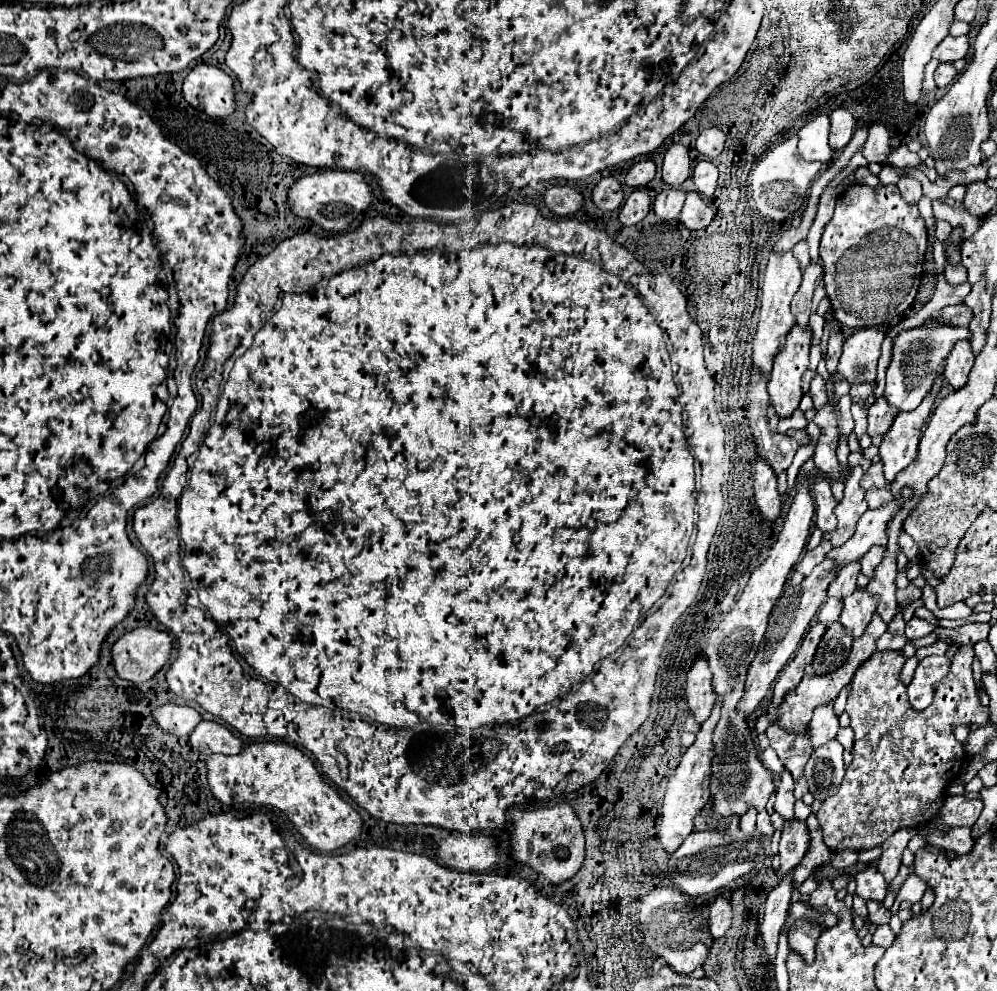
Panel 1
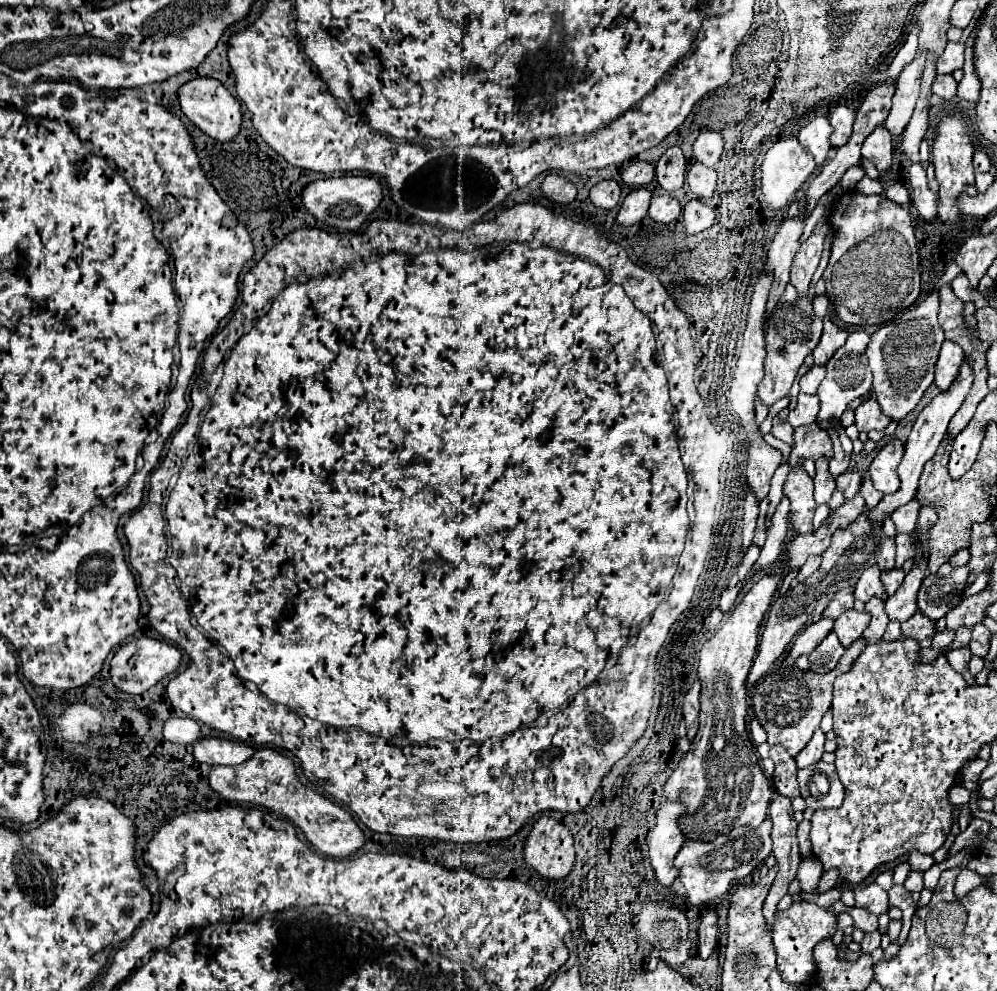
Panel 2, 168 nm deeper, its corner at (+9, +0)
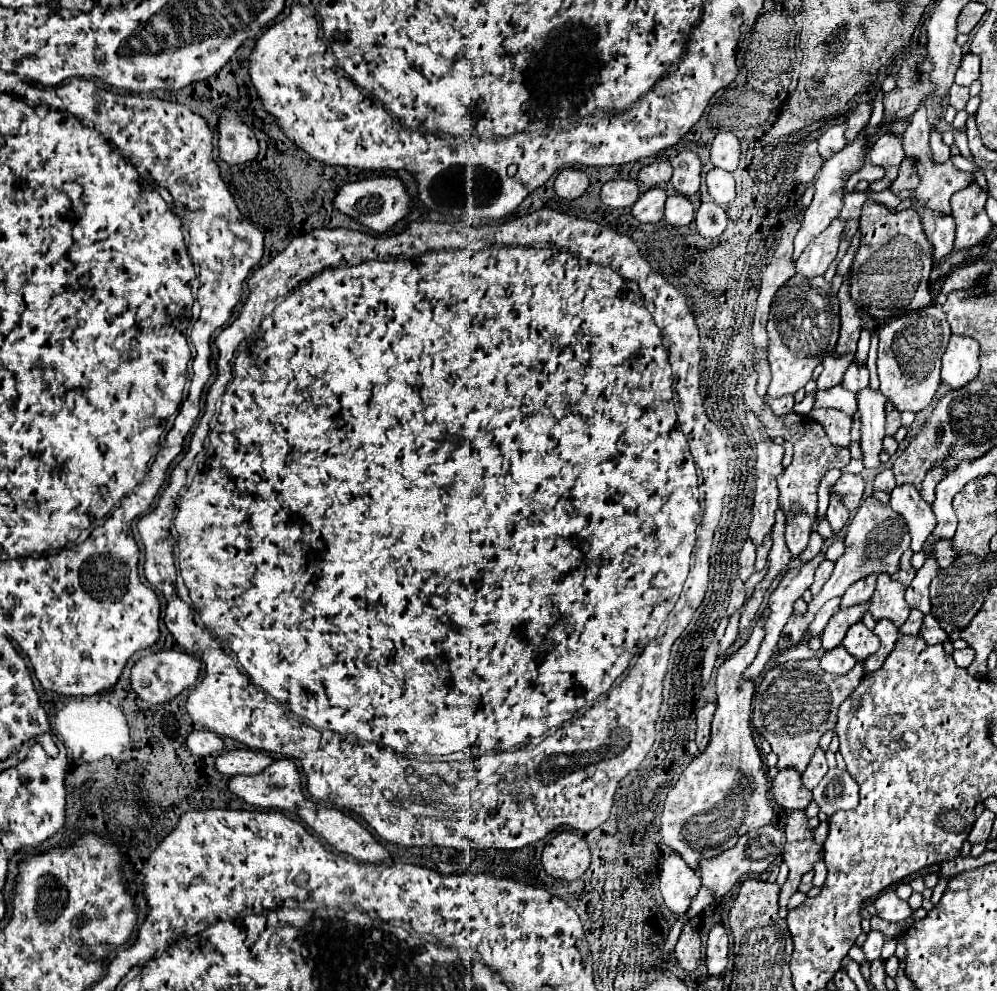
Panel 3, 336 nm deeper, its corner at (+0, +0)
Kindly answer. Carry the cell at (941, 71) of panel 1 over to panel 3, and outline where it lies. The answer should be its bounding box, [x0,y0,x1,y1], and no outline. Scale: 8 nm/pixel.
[949,85,969,111]

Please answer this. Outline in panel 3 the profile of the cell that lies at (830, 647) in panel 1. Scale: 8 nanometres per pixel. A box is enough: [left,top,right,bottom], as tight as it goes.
[821,645,855,675]

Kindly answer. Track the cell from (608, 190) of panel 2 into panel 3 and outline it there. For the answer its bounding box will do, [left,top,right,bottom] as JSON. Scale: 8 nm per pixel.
[601,179,639,207]

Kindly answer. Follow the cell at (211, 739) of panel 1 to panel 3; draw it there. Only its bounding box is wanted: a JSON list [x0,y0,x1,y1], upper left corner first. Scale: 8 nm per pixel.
[215,749,273,775]

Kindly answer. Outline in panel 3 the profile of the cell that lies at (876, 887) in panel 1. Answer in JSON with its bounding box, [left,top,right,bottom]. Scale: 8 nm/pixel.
[873,891,913,921]

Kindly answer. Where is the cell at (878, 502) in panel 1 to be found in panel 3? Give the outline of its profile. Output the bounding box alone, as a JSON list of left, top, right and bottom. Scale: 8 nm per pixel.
[875,469,895,493]

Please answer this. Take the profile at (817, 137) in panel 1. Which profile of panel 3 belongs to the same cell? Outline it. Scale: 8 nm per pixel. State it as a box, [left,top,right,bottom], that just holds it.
[817,123,847,159]

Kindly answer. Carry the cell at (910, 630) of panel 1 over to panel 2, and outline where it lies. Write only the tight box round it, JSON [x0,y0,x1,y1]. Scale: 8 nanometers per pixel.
[902,611,936,641]

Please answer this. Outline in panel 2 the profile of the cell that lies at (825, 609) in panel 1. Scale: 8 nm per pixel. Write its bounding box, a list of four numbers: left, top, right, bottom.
[822,587,854,619]

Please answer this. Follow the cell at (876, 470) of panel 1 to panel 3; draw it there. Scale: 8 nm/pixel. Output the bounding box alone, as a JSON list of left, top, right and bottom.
[833,473,863,511]

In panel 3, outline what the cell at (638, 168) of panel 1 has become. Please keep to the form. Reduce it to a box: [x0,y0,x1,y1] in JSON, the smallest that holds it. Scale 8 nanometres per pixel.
[639,163,673,187]

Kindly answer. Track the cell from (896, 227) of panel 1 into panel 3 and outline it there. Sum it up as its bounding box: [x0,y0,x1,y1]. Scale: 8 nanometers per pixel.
[847,201,933,319]

